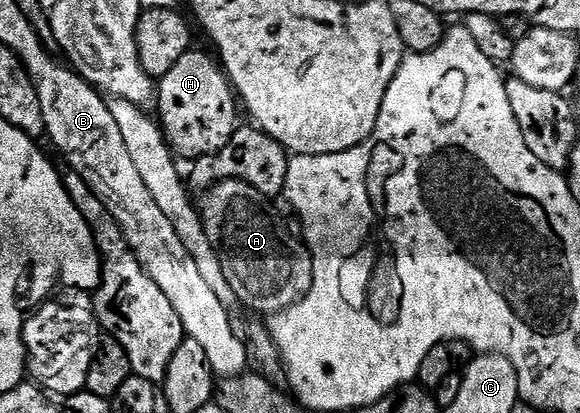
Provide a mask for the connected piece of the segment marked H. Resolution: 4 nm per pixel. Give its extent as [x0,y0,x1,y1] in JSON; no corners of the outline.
[154,52,238,159]

